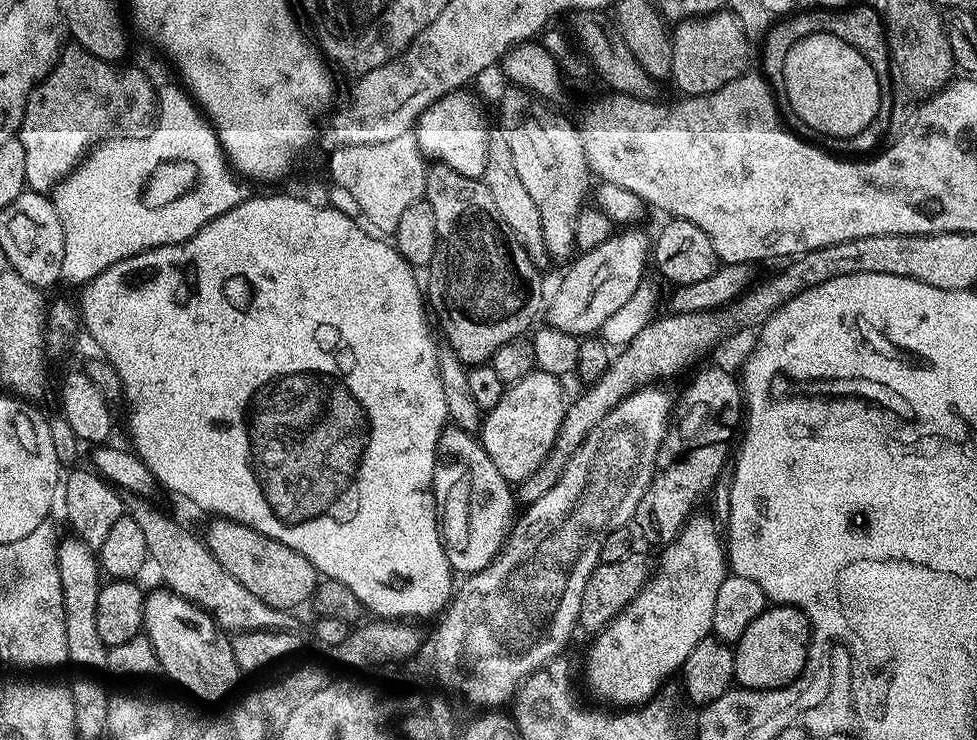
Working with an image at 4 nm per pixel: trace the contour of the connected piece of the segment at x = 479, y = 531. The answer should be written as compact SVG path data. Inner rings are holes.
M455 426L445 427L440 433L440 444L436 448L436 469L434 470L435 494L437 501L444 502L452 496L452 488L460 488L468 480L468 508L464 504L460 504L455 508L454 505L443 505L442 512L448 516L452 516L457 512L458 515L464 516L468 512L468 544L472 547L472 552L448 552L448 564L452 568L453 573L471 574L480 572L490 561L495 560L500 549L504 546L504 541L510 531L510 523L513 521L512 506L514 507L514 492L510 487L509 481L505 480L503 474L498 470L498 466L494 466L494 462L486 454L483 443L479 439L474 438L473 433L463 432Z

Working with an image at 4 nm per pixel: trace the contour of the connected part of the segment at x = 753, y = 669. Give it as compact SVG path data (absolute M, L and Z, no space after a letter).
M768 606L750 626L746 626L746 634L734 645L734 680L739 687L756 688L759 692L771 692L773 688L784 688L800 677L810 647L810 629L803 612L791 606Z

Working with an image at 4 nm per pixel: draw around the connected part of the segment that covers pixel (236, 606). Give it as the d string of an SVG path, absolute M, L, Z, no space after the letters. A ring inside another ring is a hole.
M128 490L123 493L124 510L127 515L138 522L142 534L146 537L146 546L151 563L160 567L160 576L171 591L195 601L212 614L221 629L229 628L232 634L239 630L280 630L285 627L285 613L279 608L266 606L262 598L250 594L238 578L226 574L222 570L222 562L214 558L212 549L203 539L200 540L191 532L191 527L185 526L181 521L173 518L167 511L155 508L148 500L143 500L143 495Z

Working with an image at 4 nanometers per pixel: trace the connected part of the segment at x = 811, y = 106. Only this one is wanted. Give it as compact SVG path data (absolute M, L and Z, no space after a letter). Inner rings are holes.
M811 32L808 36L790 46L790 50L784 59L784 86L783 95L788 95L788 104L792 107L792 112L805 124L808 128L813 128L816 132L821 132L824 136L844 136L850 138L854 134L858 134L862 130L866 130L866 126L870 126L873 118L880 114L880 106L882 103L882 93L880 91L880 83L876 77L876 70L870 66L870 62L858 50L854 50L854 46L850 46L850 42L846 42L842 38L838 38L832 32Z

